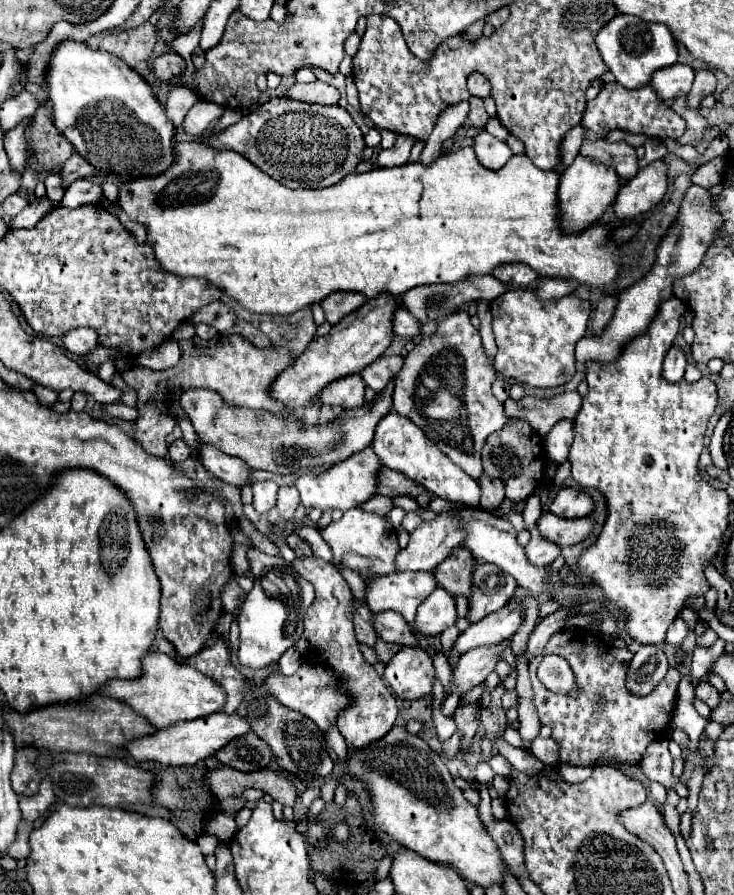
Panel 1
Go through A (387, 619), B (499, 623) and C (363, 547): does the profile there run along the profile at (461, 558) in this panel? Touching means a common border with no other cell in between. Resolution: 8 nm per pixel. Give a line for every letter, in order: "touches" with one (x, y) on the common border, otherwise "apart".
A: apart
B: apart
C: apart

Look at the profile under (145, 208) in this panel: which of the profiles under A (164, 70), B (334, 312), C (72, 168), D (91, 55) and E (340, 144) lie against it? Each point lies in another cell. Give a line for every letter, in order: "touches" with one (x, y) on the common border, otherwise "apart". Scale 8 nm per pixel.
A: apart
B: touches (344, 290)
C: apart
D: touches (158, 174)
E: touches (269, 174)

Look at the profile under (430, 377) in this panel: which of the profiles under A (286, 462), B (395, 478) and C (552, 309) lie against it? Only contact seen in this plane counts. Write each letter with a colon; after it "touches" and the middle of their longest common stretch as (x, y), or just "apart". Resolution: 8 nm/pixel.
A: touches (392, 393)
B: apart
C: touches (494, 367)

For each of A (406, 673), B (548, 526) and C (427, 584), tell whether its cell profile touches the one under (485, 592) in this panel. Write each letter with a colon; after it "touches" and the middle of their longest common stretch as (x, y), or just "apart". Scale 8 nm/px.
A: apart
B: apart
C: apart

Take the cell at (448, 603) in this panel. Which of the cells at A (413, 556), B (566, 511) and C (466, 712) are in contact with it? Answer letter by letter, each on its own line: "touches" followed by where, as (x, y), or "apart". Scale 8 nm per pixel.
A: apart
B: apart
C: apart

